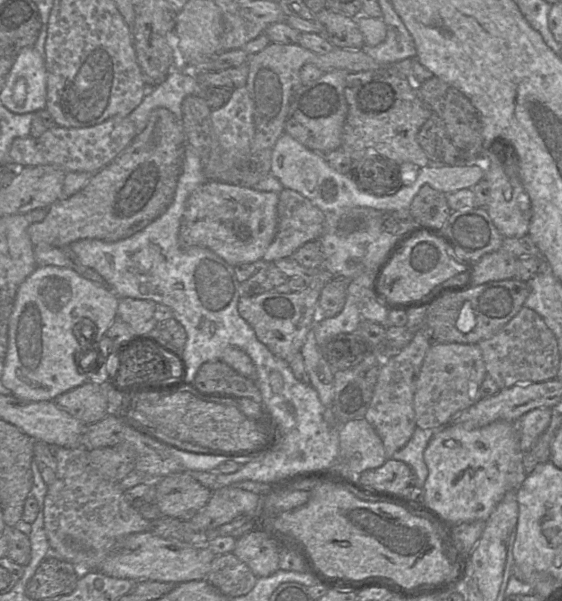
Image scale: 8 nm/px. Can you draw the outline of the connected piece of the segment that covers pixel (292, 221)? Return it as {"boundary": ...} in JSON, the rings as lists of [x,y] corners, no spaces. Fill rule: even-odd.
{"boundary":[[[284,188],[279,194],[277,205],[278,225],[275,237],[263,257],[264,263],[290,257],[298,248],[309,241],[318,240],[323,233],[325,214],[309,199],[295,190]]]}

